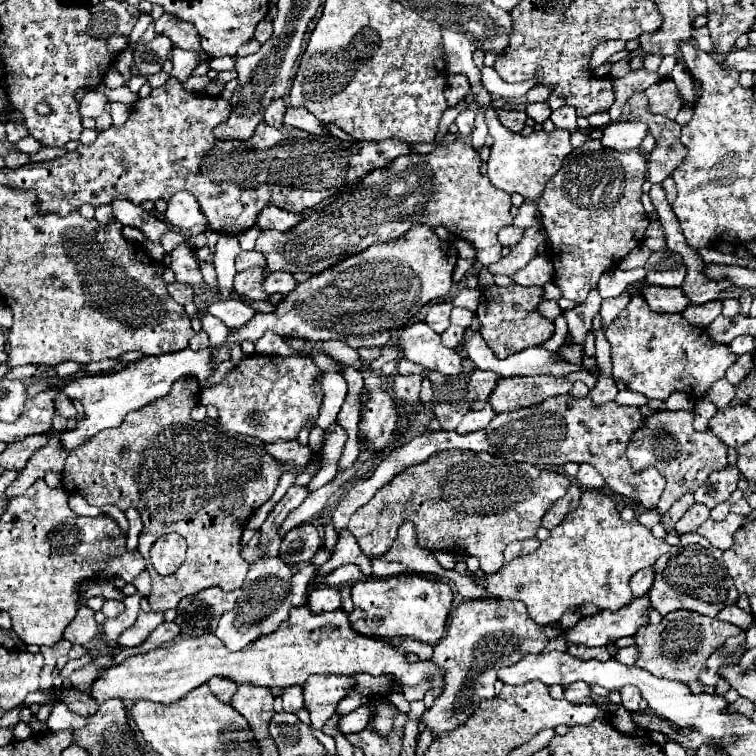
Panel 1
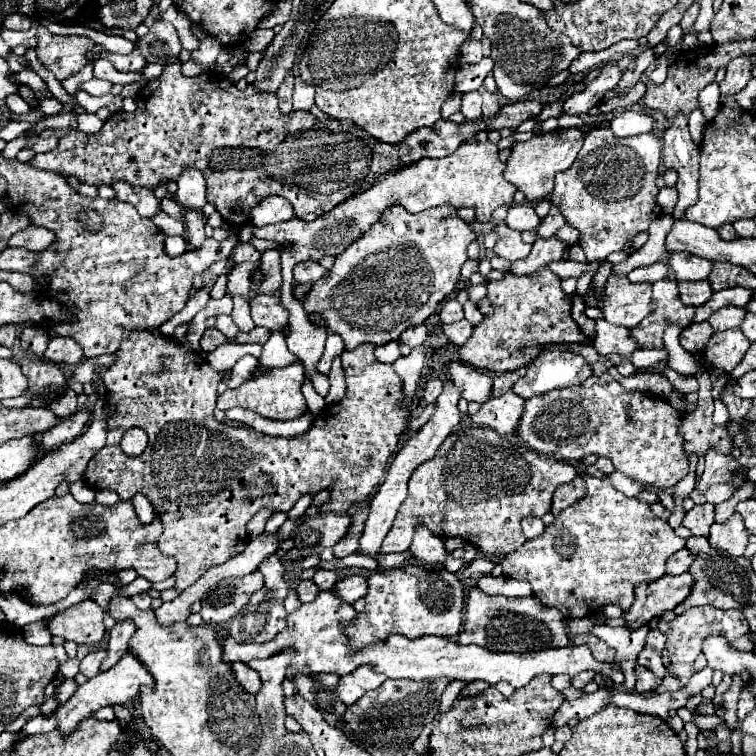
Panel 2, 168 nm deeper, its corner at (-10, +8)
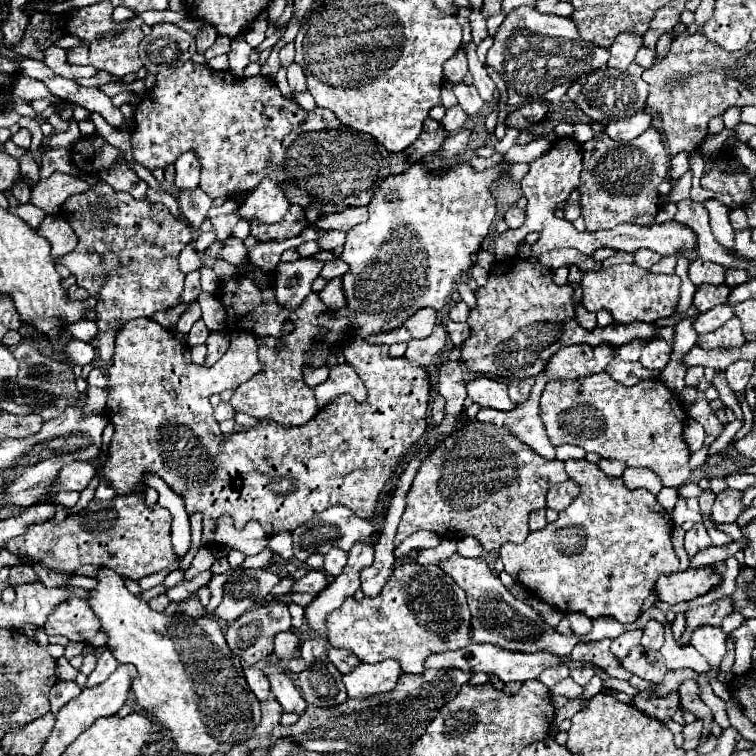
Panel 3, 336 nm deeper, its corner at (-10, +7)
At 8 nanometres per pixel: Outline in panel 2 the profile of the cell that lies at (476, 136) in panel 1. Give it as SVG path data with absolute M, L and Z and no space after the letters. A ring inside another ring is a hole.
M480 86L480 94L482 94L482 98L484 98L484 104L482 104L484 116L482 116L482 118L492 118L492 116L496 116L496 114L498 114L498 110L500 110L498 94L488 92L484 86Z

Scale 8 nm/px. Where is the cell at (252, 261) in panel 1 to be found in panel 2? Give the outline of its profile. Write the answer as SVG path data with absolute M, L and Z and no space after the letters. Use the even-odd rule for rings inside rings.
M236 244L234 250L232 250L232 260L236 264L256 262L256 260L260 260L260 252L252 244Z

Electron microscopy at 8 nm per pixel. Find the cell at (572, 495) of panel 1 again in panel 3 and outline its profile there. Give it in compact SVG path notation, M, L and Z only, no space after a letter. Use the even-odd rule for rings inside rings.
M572 479L552 485L548 491L548 507L554 511L564 511L580 495L580 485Z

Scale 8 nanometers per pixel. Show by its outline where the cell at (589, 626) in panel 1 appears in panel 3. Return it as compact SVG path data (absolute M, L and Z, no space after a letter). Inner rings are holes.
M714 567L686 569L680 573L672 573L670 577L658 577L652 593L656 593L658 601L676 605L700 597L716 585L720 585L720 577L714 573Z

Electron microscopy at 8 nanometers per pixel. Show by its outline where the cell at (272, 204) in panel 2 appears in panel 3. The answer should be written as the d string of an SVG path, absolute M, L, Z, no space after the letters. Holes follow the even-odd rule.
M264 179L250 191L246 201L240 203L238 213L246 221L278 223L288 207L290 203L286 201L282 189L272 179Z

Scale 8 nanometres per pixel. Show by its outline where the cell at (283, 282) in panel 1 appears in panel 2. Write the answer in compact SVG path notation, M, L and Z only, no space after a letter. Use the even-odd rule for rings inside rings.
M302 262L294 266L294 280L296 282L316 282L322 276L326 276L326 268L318 262Z

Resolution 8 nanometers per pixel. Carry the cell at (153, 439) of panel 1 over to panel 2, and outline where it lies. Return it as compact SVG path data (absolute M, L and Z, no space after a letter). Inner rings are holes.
M150 328L150 332L126 332L126 340L122 340L114 364L104 372L106 399L116 408L117 414L109 417L108 442L88 464L84 480L94 490L114 490L120 500L132 500L134 494L142 492L152 502L164 526L160 550L176 558L176 588L182 592L208 568L224 564L246 548L246 524L260 508L288 512L300 496L316 496L322 490L330 490L330 498L318 508L318 512L344 514L352 504L368 500L376 490L384 478L388 458L398 450L398 442L408 430L410 412L402 408L402 378L390 364L376 360L374 348L374 344L360 344L354 350L344 350L344 398L328 404L318 416L314 416L312 426L304 436L274 438L246 426L238 428L216 422L216 388L224 374L216 372L198 352L180 348L174 338L164 336L158 328ZM132 427L142 428L148 434L148 446L140 456L126 456L120 450L122 434Z

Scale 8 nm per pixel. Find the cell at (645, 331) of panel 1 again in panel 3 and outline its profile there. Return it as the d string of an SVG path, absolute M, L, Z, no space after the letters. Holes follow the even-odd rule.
M732 317L726 325L722 325L718 331L702 335L702 339L698 339L698 345L702 349L728 349L728 347L742 347L744 345L744 335L742 335L742 327L738 317Z

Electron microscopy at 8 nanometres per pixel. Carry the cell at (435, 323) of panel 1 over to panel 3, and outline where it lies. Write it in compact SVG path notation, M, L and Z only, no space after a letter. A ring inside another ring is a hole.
M460 301L460 303L456 303L456 305L450 309L448 317L450 317L452 321L466 321L466 319L468 319L468 313L470 313L468 305L466 305L464 301Z

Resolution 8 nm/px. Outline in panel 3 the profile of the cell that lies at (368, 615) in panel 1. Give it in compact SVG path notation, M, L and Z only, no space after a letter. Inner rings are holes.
M402 563L396 565L386 585L374 599L356 603L352 597L342 609L326 619L328 641L334 647L352 651L362 663L396 659L404 673L422 673L428 653L462 649L472 643L470 611L464 591L438 565Z

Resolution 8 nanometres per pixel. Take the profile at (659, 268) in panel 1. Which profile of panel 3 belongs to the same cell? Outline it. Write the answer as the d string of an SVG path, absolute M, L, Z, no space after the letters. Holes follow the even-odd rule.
M694 259L688 267L688 277L694 285L704 285L704 283L718 285L718 283L724 283L724 267L712 261Z

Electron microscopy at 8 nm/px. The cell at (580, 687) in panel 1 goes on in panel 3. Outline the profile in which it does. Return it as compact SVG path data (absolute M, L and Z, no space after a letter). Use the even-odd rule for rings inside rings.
M574 665L570 667L570 677L578 683L578 685L586 685L592 677L594 677L594 669L590 665Z

